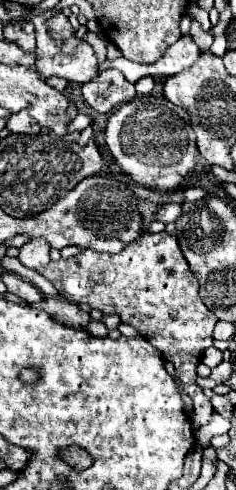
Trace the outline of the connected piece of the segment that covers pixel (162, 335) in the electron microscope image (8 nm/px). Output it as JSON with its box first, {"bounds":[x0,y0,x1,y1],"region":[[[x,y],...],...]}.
{"bounds":[38,232,218,426],"region":[[[168,232],[142,234],[120,254],[82,250],[68,260],[60,258],[50,262],[38,272],[48,278],[68,302],[88,304],[102,314],[118,314],[124,324],[134,326],[140,336],[174,364],[176,376],[194,402],[192,424],[204,426],[210,420],[212,404],[196,386],[196,366],[202,352],[214,342],[212,332],[218,318],[200,300],[198,280],[190,272],[176,236],[170,236]]]}

